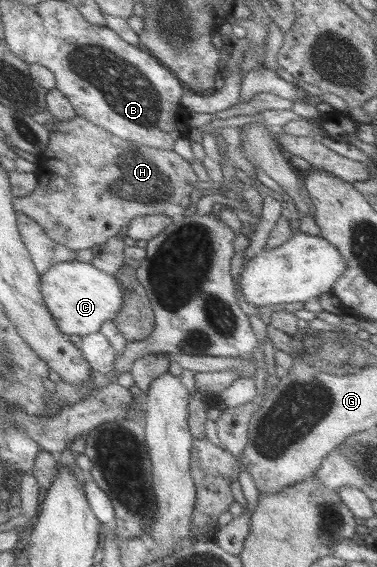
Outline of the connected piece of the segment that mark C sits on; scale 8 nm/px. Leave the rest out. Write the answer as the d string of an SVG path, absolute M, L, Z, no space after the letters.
M67 262L56 263L46 269L39 276L39 291L43 298L43 303L51 314L57 329L65 336L71 335L87 335L95 333L100 325L112 317L120 310L123 301L123 292L119 282L112 276L95 269L91 264L83 262Z

